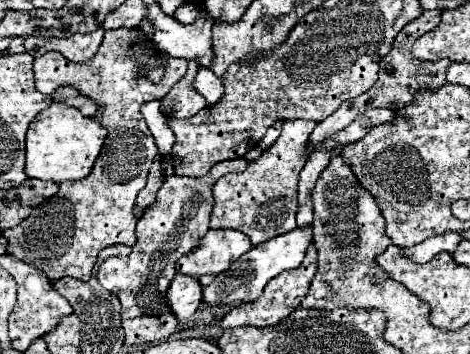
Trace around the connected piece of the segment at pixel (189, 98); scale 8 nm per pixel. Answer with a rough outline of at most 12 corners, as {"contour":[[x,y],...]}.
{"contour":[[189,61],[187,75],[167,97],[161,111],[175,119],[193,117],[207,105],[193,89],[199,65]]}

